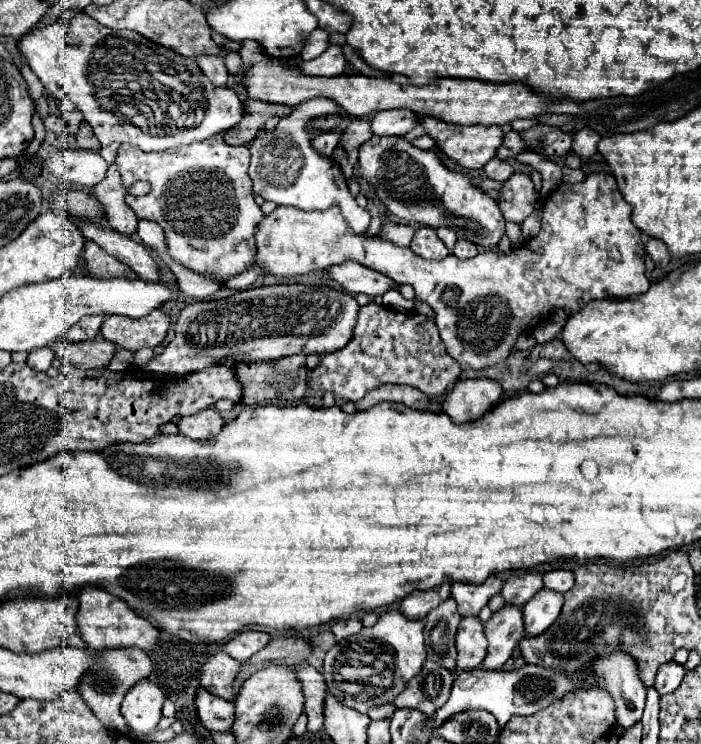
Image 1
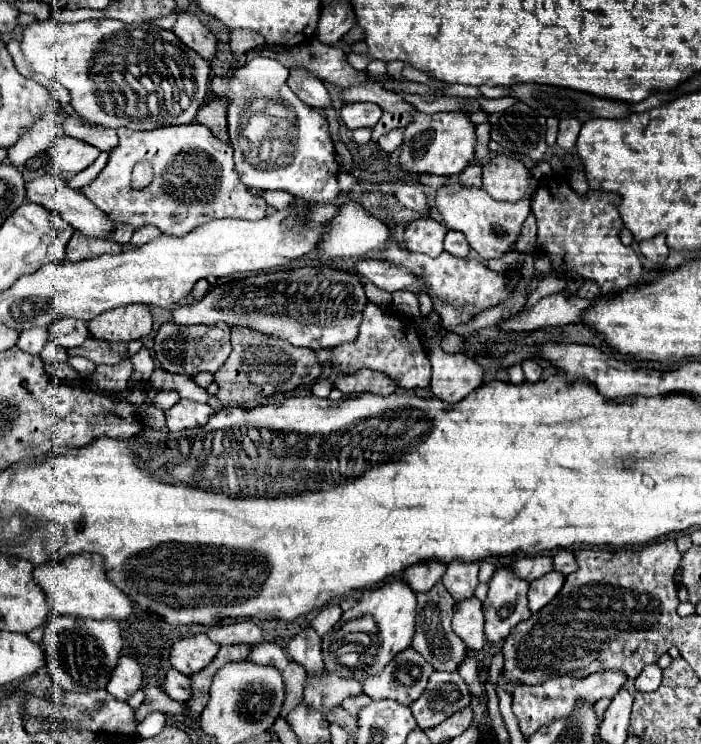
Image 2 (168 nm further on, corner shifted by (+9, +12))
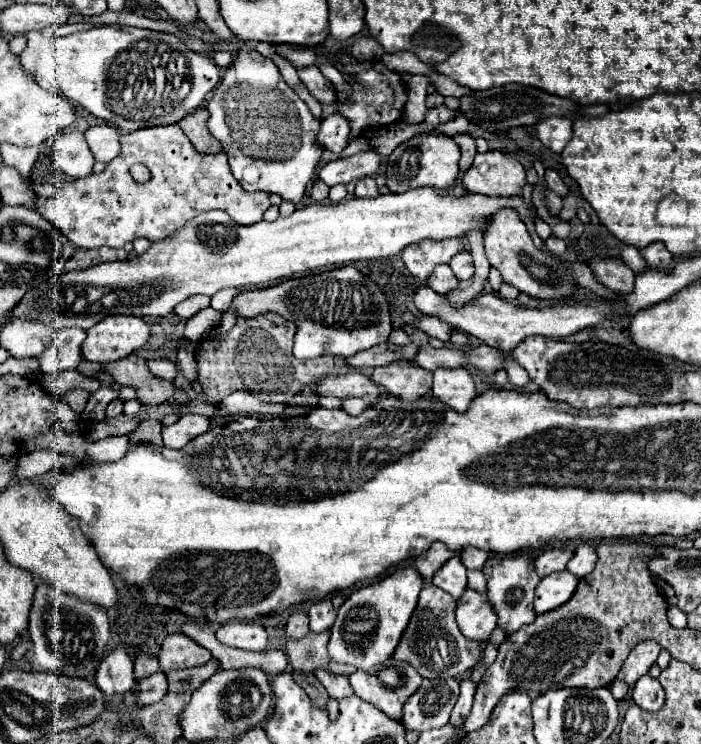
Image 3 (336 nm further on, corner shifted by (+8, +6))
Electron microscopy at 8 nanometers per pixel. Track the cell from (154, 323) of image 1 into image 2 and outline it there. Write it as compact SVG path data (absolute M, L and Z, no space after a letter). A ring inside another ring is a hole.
M131 304L123 308L115 308L109 312L103 312L95 316L95 320L89 320L89 334L101 340L141 340L151 334L153 320L149 306L145 304Z

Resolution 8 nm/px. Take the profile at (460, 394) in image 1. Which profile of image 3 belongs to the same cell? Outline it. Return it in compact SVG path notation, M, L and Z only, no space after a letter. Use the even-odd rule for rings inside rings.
M438 368L434 372L434 396L456 412L466 412L476 396L474 380L466 368Z

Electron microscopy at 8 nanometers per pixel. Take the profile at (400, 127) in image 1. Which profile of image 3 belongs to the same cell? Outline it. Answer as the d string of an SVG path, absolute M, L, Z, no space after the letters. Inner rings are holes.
M330 114L328 118L322 120L316 142L320 142L320 146L324 146L326 150L332 150L338 154L346 148L348 134L350 134L348 120L342 118L340 114Z

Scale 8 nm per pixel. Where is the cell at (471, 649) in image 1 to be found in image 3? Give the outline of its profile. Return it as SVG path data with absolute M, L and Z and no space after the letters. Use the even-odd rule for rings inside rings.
M468 588L458 600L456 622L466 638L486 642L496 628L496 612L486 594L478 594Z

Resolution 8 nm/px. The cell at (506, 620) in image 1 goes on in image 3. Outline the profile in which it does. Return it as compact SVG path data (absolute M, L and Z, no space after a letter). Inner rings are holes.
M508 554L508 556L490 556L484 564L484 576L488 580L488 598L498 612L498 624L506 628L508 634L516 632L520 626L530 624L536 618L532 598L534 598L534 588L542 580L534 566L532 558L526 554Z

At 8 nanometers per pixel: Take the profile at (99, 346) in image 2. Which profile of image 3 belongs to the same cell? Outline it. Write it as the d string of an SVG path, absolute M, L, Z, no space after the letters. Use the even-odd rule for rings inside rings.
M130 354L128 358L122 358L118 362L106 364L110 376L120 384L120 386L132 386L138 390L138 400L142 404L166 404L174 402L176 386L174 382L166 382L156 378L150 370L144 358Z

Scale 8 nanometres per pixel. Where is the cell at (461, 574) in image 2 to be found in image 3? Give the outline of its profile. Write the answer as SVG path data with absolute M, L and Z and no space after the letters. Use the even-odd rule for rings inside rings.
M458 556L450 558L434 576L432 576L432 584L436 584L438 588L442 588L444 592L452 594L456 600L464 594L466 590L466 568L460 562Z

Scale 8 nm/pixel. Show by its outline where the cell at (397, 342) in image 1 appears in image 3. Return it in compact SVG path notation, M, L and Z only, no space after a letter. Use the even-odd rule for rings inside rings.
M404 360L374 368L372 380L404 402L414 402L432 390L432 372L414 368Z

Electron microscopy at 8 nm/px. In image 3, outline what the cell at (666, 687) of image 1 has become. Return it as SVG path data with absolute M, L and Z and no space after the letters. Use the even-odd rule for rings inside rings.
M642 676L636 682L636 686L632 690L632 698L634 698L636 706L640 706L642 710L648 710L648 712L656 712L664 706L664 690L662 690L660 682L650 676Z

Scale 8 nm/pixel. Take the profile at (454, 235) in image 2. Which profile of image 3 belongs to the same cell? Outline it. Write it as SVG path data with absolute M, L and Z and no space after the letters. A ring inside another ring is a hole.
M464 250L464 252L456 254L450 262L450 268L452 268L452 272L458 280L470 280L472 274L474 274L474 262L472 262L470 252Z

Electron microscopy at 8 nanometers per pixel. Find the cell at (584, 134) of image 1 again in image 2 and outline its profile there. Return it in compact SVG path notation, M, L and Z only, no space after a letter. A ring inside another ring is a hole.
M565 118L559 122L559 134L557 134L557 144L565 150L573 148L575 142L577 142L577 136L579 136L579 130L581 130L581 122L575 120L575 118Z

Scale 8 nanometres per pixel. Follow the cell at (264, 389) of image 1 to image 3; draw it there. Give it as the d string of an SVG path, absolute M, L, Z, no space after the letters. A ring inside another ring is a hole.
M260 314L254 318L236 318L234 328L228 334L208 334L200 342L196 354L198 372L196 378L202 392L212 402L222 402L228 394L236 390L244 392L276 392L284 396L300 394L302 390L314 386L318 380L334 372L336 360L332 354L322 354L312 360L296 360L292 356L292 342L296 334L296 324L288 322L280 314Z

